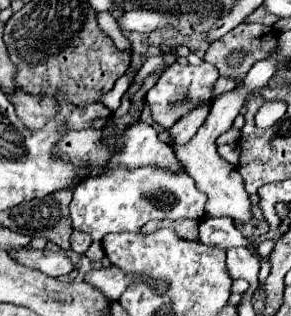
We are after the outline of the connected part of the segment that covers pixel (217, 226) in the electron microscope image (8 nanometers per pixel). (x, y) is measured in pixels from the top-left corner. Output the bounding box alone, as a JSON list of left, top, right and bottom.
[200,216,254,248]

